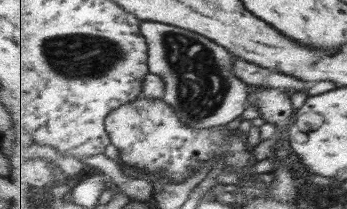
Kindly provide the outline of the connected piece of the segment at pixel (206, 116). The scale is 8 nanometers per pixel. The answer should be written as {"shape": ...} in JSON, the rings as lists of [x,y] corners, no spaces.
{"shape":[[[143,21],[141,32],[149,44],[149,70],[165,81],[166,93],[162,99],[176,110],[180,120],[192,127],[206,129],[228,125],[246,111],[250,85],[235,74],[235,55],[229,49],[193,31],[156,21]]]}

